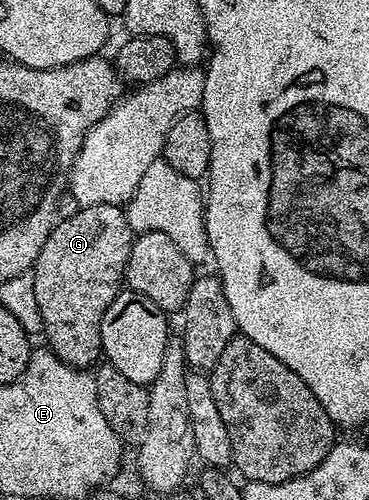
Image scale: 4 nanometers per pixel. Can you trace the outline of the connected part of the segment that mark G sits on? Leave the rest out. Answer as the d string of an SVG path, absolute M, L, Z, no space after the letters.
M116 204L79 207L78 212L72 214L72 218L58 220L48 234L48 242L44 242L32 269L36 286L36 306L40 306L42 332L47 340L45 343L50 351L68 366L89 369L99 363L102 356L102 319L108 306L112 306L123 287L128 254L135 239L136 233L128 226L125 211Z

